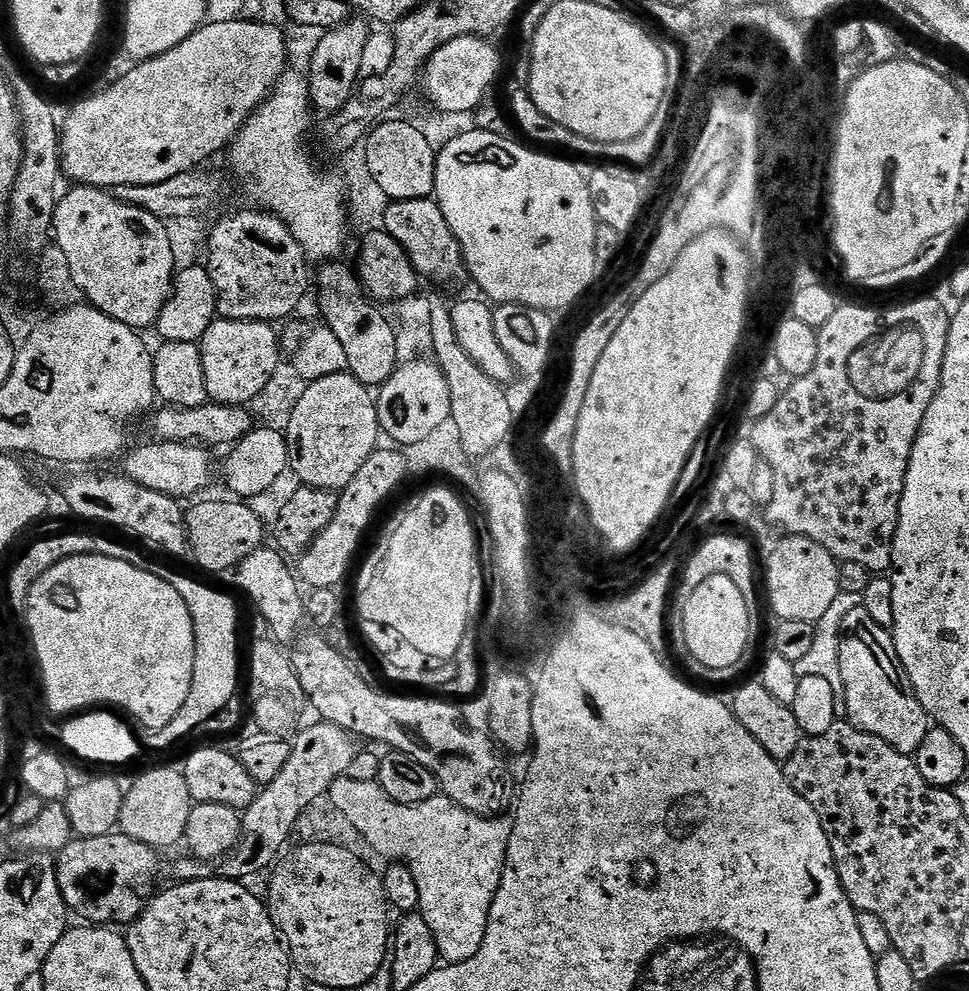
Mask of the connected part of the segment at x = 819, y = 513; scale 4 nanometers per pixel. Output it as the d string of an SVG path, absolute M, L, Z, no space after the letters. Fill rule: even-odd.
M920 300L917 304L900 304L897 308L888 308L879 312L876 308L859 308L856 304L837 307L834 318L826 322L817 331L818 362L814 362L814 370L805 376L797 376L792 384L783 389L777 405L770 414L751 425L750 439L757 448L761 461L774 470L774 498L766 506L768 520L777 524L790 536L805 536L818 542L840 562L858 562L866 566L874 574L884 574L892 567L892 551L894 550L894 534L898 530L902 490L906 482L906 470L910 466L910 458L914 450L914 442L918 438L918 430L922 426L922 418L926 418L926 410L930 410L930 402L934 402L936 391L940 388L942 366L946 358L946 342L948 341L948 325L950 312L947 312L936 300ZM914 376L920 376L920 384L914 387Z

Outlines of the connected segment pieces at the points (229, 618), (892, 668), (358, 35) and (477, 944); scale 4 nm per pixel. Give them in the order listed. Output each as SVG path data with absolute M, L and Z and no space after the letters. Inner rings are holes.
M176 568L159 569L158 575L186 602L186 610L190 610L190 618L194 622L194 678L190 682L190 694L186 694L186 702L182 702L182 710L174 714L170 726L166 726L165 732L162 732L156 739L151 739L151 748L163 750L171 744L176 744L179 740L184 740L191 734L195 728L211 725L212 719L220 713L224 707L234 699L237 699L238 692L236 687L240 684L240 608L236 605L236 600L232 596L227 596L224 592L219 592L216 588L211 588L208 584L203 584L200 580L195 580L192 576L187 576L184 572L179 572Z
M863 606L850 610L850 614L846 614L846 622L842 622L839 687L842 689L843 711L844 708L848 711L847 719L854 727L860 728L866 734L882 738L882 742L894 746L894 750L907 756L912 756L918 750L918 746L922 746L922 738L926 738L930 727L928 711L924 709L922 702L916 700L916 691L912 688L908 672L898 658L891 631L878 626L878 622L874 622L874 618L866 614Z
M349 18L345 24L337 28L329 28L316 44L312 52L312 65L308 68L306 79L308 95L311 103L316 104L325 114L339 111L354 96L365 71L364 55L366 42L370 35L369 21L364 18ZM360 19L360 20L356 20Z
M346 774L329 786L327 799L332 800L339 815L348 813L361 841L364 839L378 855L389 856L389 861L403 862L414 874L420 899L418 912L434 934L439 959L449 965L474 958L482 950L490 906L504 877L512 820L462 810L443 794L421 804L399 804L382 791L379 783L358 782Z

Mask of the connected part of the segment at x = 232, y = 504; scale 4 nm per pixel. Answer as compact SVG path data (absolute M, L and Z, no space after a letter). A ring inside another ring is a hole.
M236 498L230 500L204 500L187 509L188 542L190 556L200 568L208 572L228 572L240 567L240 563L266 540L266 524L260 520L248 502ZM265 536L265 540L264 540Z

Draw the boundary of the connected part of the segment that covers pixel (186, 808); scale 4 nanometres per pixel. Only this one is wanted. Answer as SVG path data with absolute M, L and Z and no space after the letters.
M152 766L145 776L136 780L136 785L127 789L124 805L120 811L119 831L151 848L163 850L171 844L180 844L184 838L186 822L193 810L190 790L186 790L186 778L183 771L172 768Z

